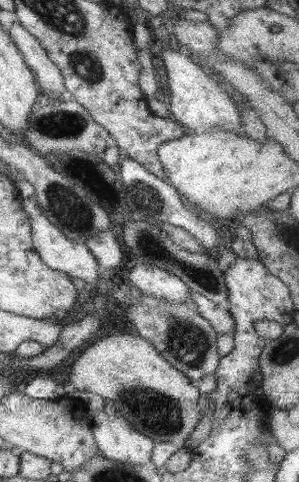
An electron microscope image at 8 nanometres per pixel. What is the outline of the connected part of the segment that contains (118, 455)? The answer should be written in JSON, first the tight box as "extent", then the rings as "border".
{"extent":[89,408,155,464],"border":[[[105,408],[91,413],[89,418],[101,457],[123,464],[149,464],[155,443],[133,429],[128,421]]]}

